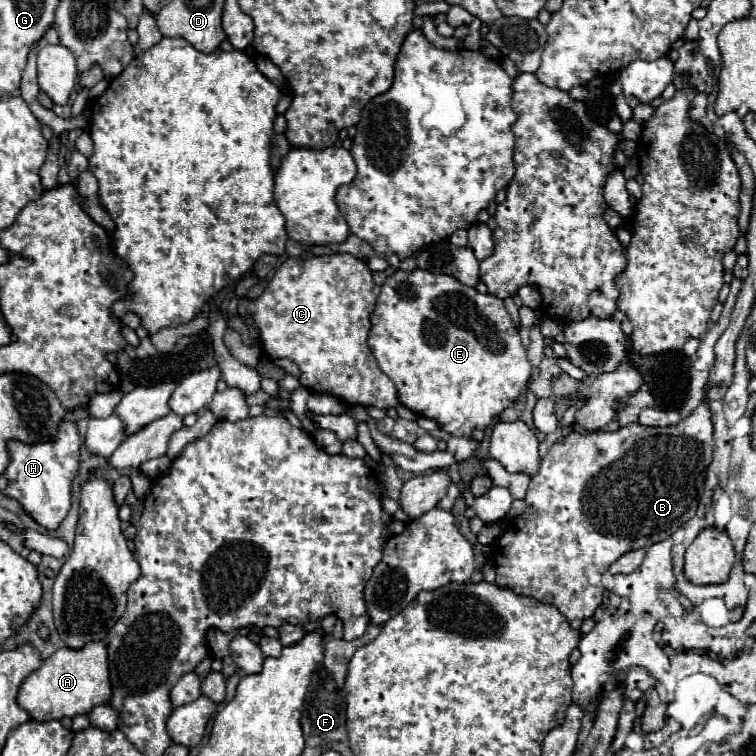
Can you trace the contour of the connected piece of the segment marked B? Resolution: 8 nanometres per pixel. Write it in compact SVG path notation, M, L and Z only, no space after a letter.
M702 402L688 418L666 428L634 422L614 432L572 430L542 458L538 474L530 480L526 512L496 542L496 584L556 606L568 624L578 630L584 618L594 616L604 596L604 586L594 584L594 570L604 574L624 552L662 542L694 518L700 500L698 480L702 480L704 490L712 456L714 426L708 402Z

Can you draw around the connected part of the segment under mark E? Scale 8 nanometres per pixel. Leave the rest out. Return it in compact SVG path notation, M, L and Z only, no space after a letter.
M416 268L412 272L398 270L392 276L386 278L386 282L382 284L378 302L376 302L376 310L372 314L372 328L370 328L368 346L374 354L374 358L378 360L380 370L386 376L390 376L390 380L396 384L398 398L400 398L402 406L406 406L408 410L412 410L418 416L426 416L426 418L436 420L444 432L448 432L452 436L464 436L464 438L472 438L474 430L486 430L488 426L492 426L492 422L500 416L500 412L506 410L508 406L512 406L512 402L520 396L520 392L524 390L524 386L526 386L532 372L527 350L522 345L520 332L518 332L516 324L512 322L512 318L508 314L508 310L504 308L504 302L500 298L496 298L492 294L480 294L476 288L468 288L468 286L460 284L458 280L452 280L450 276L424 272L420 268Z

